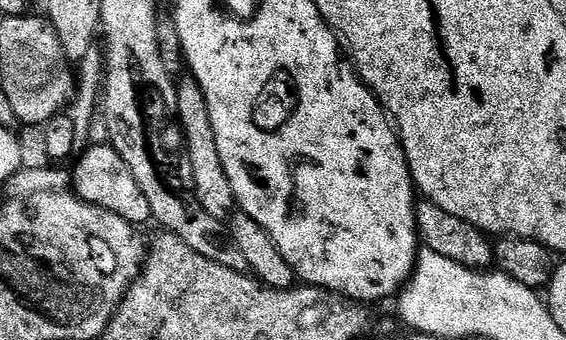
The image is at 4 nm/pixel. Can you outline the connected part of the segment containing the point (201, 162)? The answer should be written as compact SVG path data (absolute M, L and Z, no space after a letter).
M190 75L178 78L173 89L175 109L179 112L179 121L183 124L183 137L187 140L187 161L191 164L191 185L195 197L209 211L209 215L218 221L226 222L236 212L233 186L229 183L229 175L225 175L225 167L221 163L221 155L217 151L217 139L213 135L213 123L209 119L209 107L198 81Z

